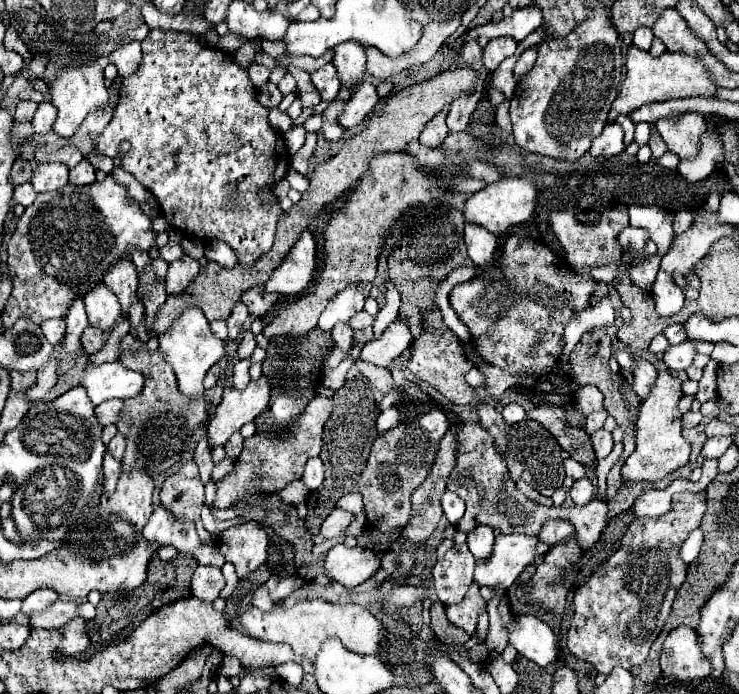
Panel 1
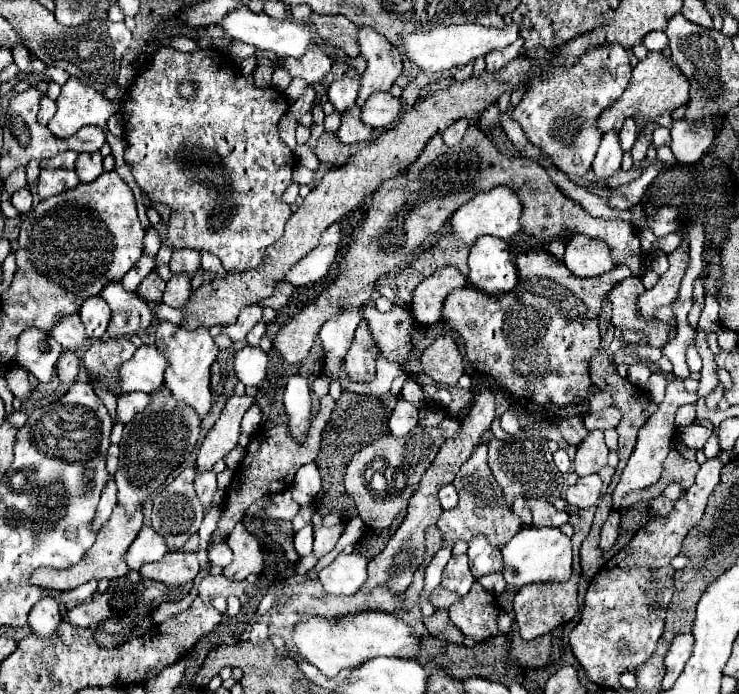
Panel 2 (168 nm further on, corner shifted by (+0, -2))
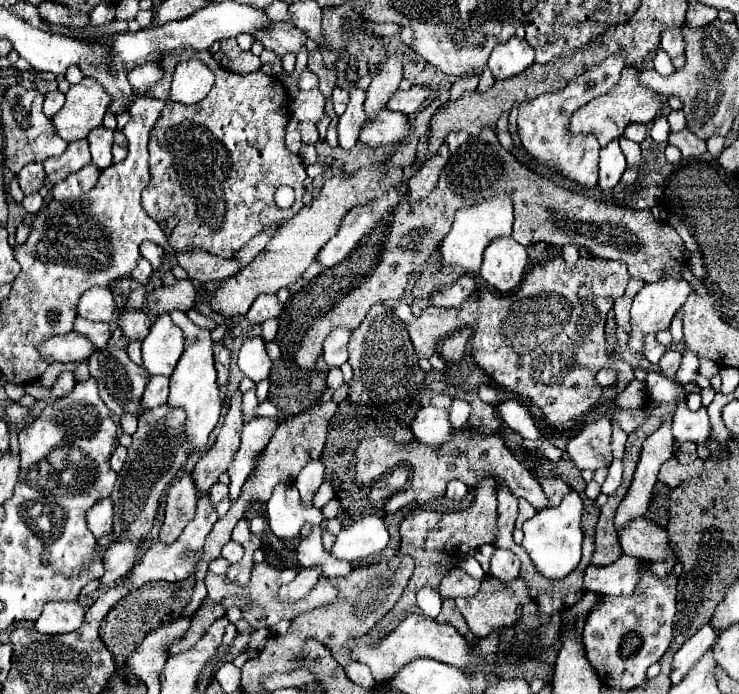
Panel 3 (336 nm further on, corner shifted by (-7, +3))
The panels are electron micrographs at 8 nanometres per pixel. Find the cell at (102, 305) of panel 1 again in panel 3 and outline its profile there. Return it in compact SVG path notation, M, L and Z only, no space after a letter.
M93 287L83 293L79 301L79 315L91 321L105 321L109 323L115 313L113 293L107 287Z

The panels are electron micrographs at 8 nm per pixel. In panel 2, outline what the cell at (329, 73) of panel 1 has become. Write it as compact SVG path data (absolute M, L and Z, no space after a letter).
M312 44L304 58L276 58L276 64L284 66L290 76L302 76L308 84L316 84L330 72L332 58L318 44Z

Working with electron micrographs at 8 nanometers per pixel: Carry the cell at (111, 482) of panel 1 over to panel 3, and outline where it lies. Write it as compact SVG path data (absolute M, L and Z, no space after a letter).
M111 497L99 501L97 505L93 505L87 511L87 525L97 539L101 539L103 535L107 535L113 529L113 501L111 501Z

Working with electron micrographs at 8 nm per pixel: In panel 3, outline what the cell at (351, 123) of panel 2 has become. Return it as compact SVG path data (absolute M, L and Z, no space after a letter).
M383 109L381 113L377 113L375 119L367 119L367 123L361 127L359 141L369 147L397 145L405 141L407 135L409 135L407 117L403 113Z

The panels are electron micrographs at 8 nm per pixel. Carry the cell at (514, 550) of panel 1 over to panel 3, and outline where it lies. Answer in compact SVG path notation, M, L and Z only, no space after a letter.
M571 491L563 497L559 507L543 509L539 511L533 519L525 521L523 525L523 549L531 557L535 569L545 577L545 579L563 579L567 577L581 561L581 541L583 541L583 531L581 531L581 511L583 511L583 501L579 493Z

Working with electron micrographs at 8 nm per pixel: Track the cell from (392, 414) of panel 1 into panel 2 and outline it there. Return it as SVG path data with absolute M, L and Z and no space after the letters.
M398 400L390 416L390 434L396 438L406 436L418 424L418 408L406 400Z

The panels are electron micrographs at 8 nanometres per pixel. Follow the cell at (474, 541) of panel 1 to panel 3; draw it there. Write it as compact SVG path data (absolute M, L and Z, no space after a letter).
M495 549L493 557L491 557L491 571L489 573L493 577L497 577L499 581L509 583L509 581L519 577L519 567L521 567L521 561L513 551Z

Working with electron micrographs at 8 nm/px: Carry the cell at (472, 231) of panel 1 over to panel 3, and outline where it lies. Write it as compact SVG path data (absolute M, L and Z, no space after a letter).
M501 237L487 245L479 275L497 291L507 293L523 281L527 251L513 237Z

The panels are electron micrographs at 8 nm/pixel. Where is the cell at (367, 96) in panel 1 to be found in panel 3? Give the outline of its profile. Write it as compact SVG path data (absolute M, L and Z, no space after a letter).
M413 85L409 91L395 91L391 99L387 101L389 111L399 111L403 115L415 113L425 101L429 99L429 89L427 87L417 87Z

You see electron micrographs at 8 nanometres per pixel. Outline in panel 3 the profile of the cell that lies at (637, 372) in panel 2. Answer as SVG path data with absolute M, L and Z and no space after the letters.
M647 371L647 393L651 397L651 401L659 401L659 403L669 403L669 401L679 401L679 397L685 397L683 387L673 383L671 379L663 377L663 373L659 371Z

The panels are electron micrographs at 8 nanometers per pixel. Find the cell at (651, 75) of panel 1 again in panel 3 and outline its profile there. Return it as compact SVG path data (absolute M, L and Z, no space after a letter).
M625 69L619 85L611 89L611 93L589 101L583 109L577 109L571 117L571 133L591 133L599 139L601 147L605 147L611 139L619 139L627 127L627 123L651 123L663 115L665 101L659 97L657 91L639 83L639 69Z

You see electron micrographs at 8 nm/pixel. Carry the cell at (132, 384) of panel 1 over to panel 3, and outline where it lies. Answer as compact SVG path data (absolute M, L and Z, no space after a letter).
M167 313L159 315L143 341L143 369L155 377L171 377L183 353L183 333L175 327Z

